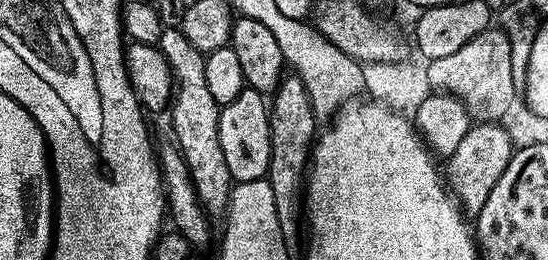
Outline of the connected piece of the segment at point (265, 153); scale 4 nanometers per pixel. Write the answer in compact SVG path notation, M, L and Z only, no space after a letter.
M244 87L230 104L221 108L219 118L219 142L223 146L223 158L227 158L227 170L236 183L266 179L271 162L271 146L275 136L269 133L271 112L267 100L254 88Z

